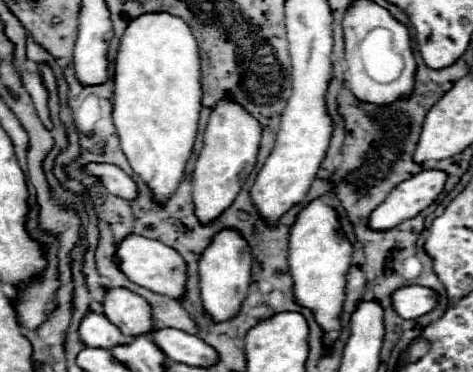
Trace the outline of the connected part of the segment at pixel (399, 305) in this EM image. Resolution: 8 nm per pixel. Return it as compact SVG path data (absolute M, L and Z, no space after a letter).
M402 286L396 292L392 292L392 306L396 314L404 320L416 320L424 314L428 314L436 306L438 294L432 288L424 286Z

